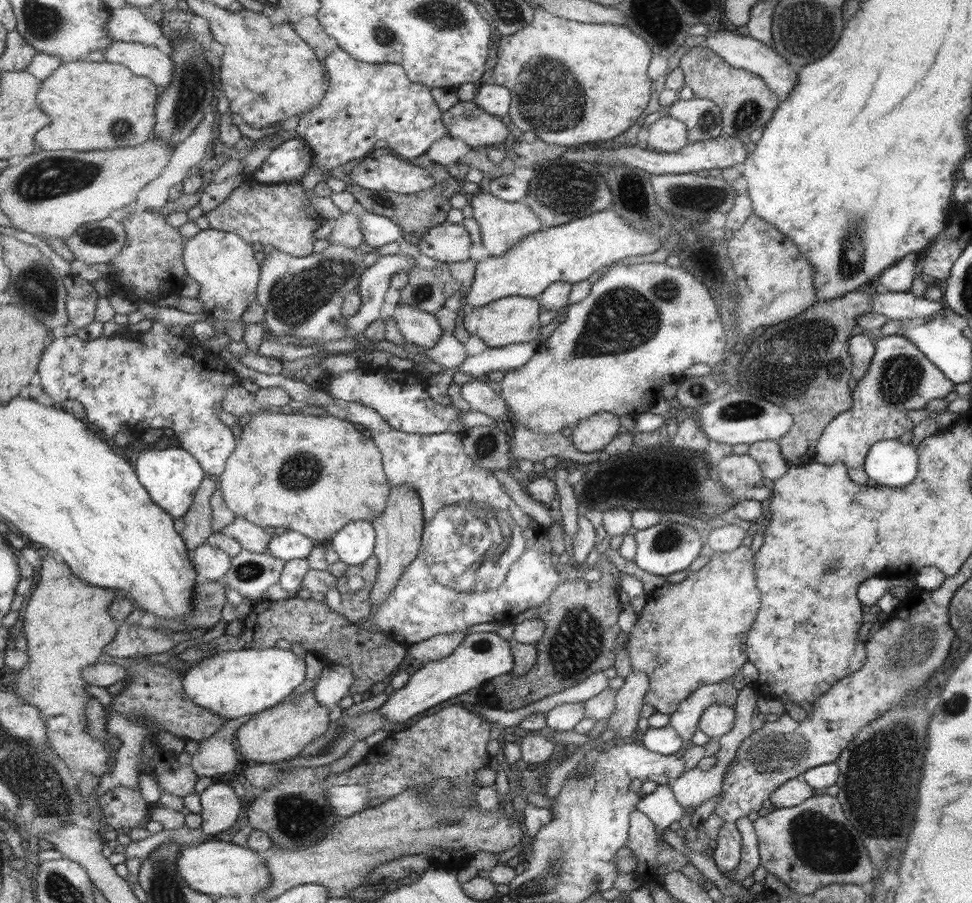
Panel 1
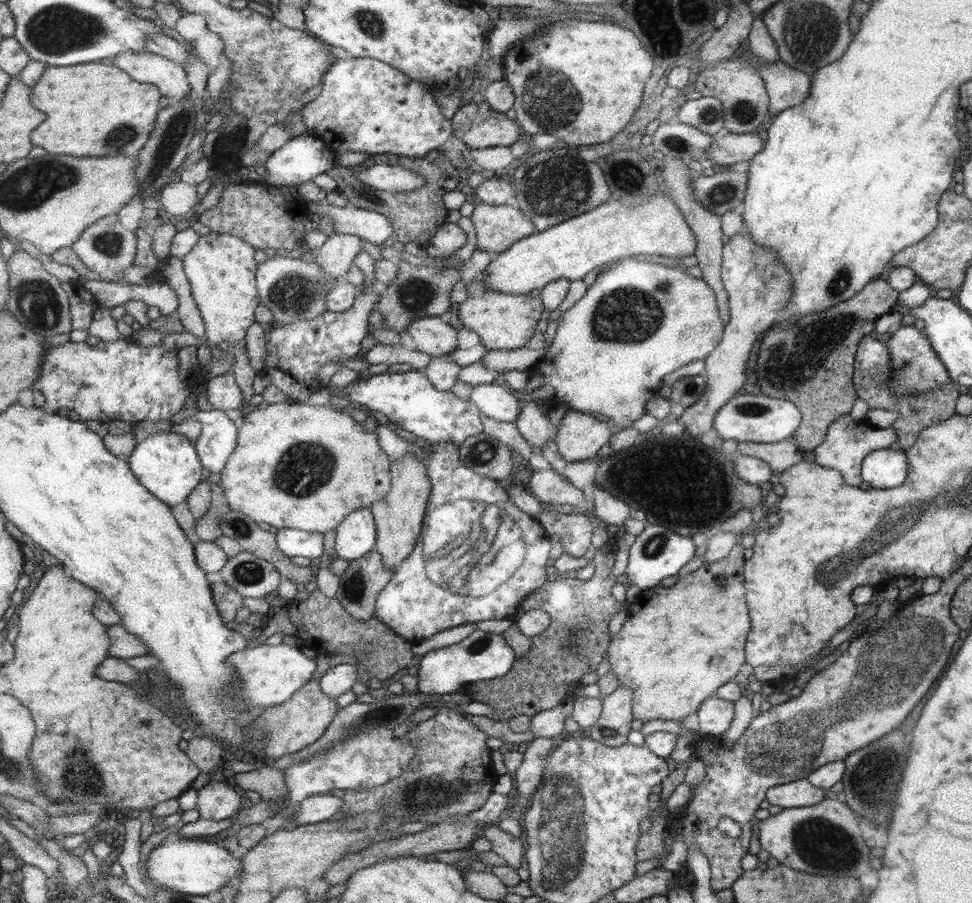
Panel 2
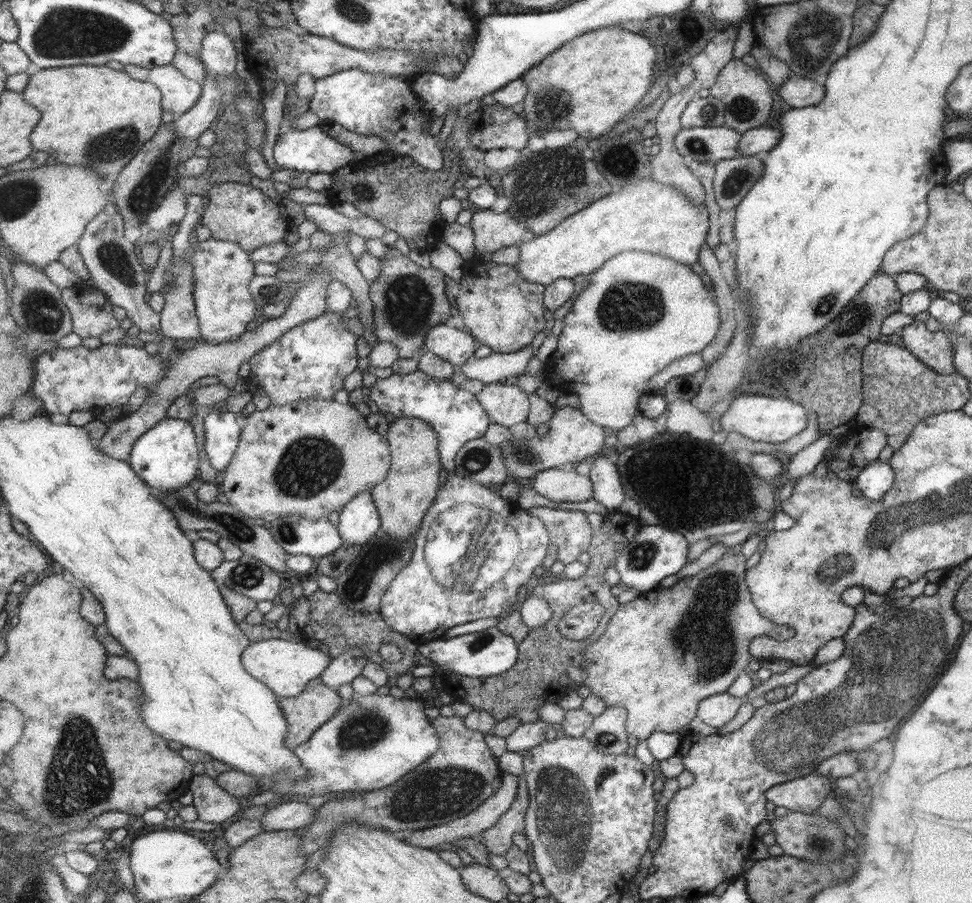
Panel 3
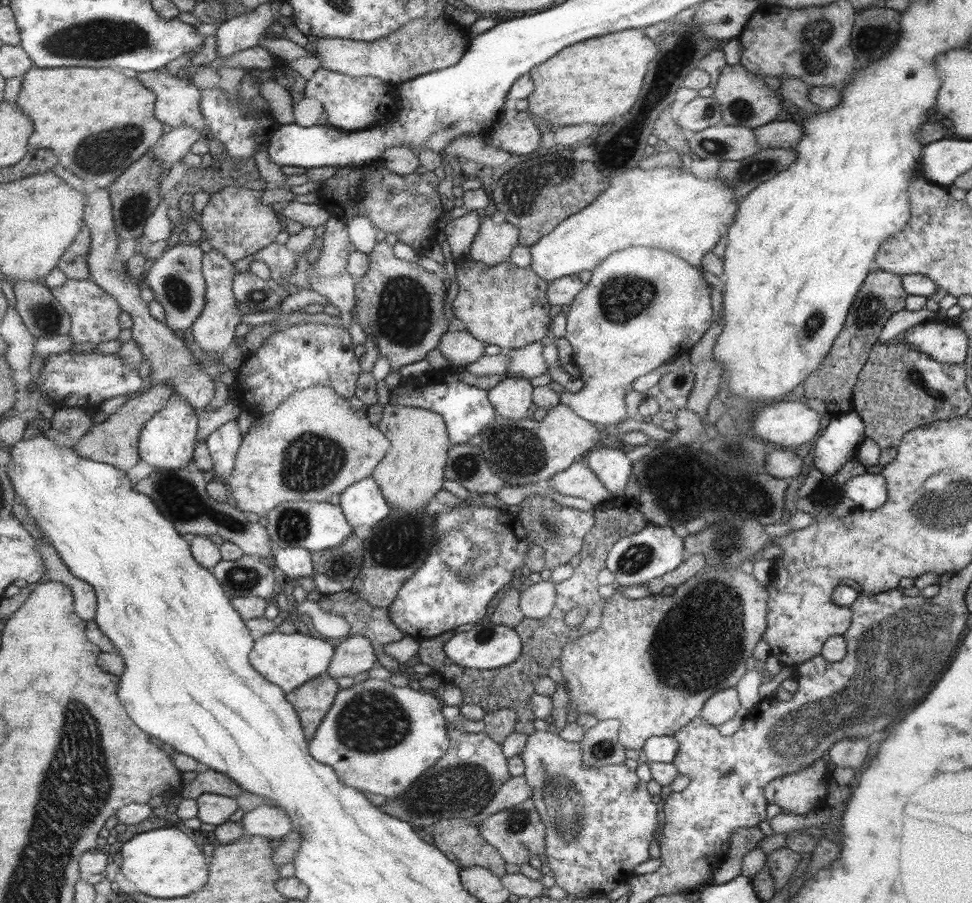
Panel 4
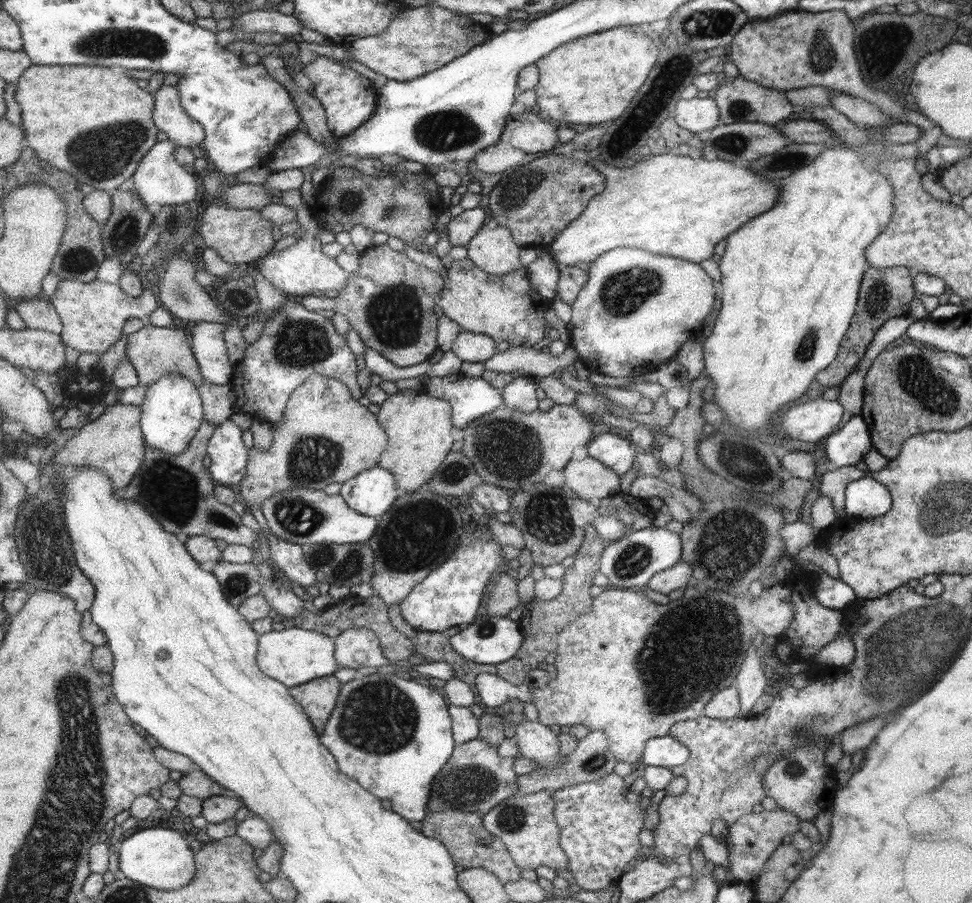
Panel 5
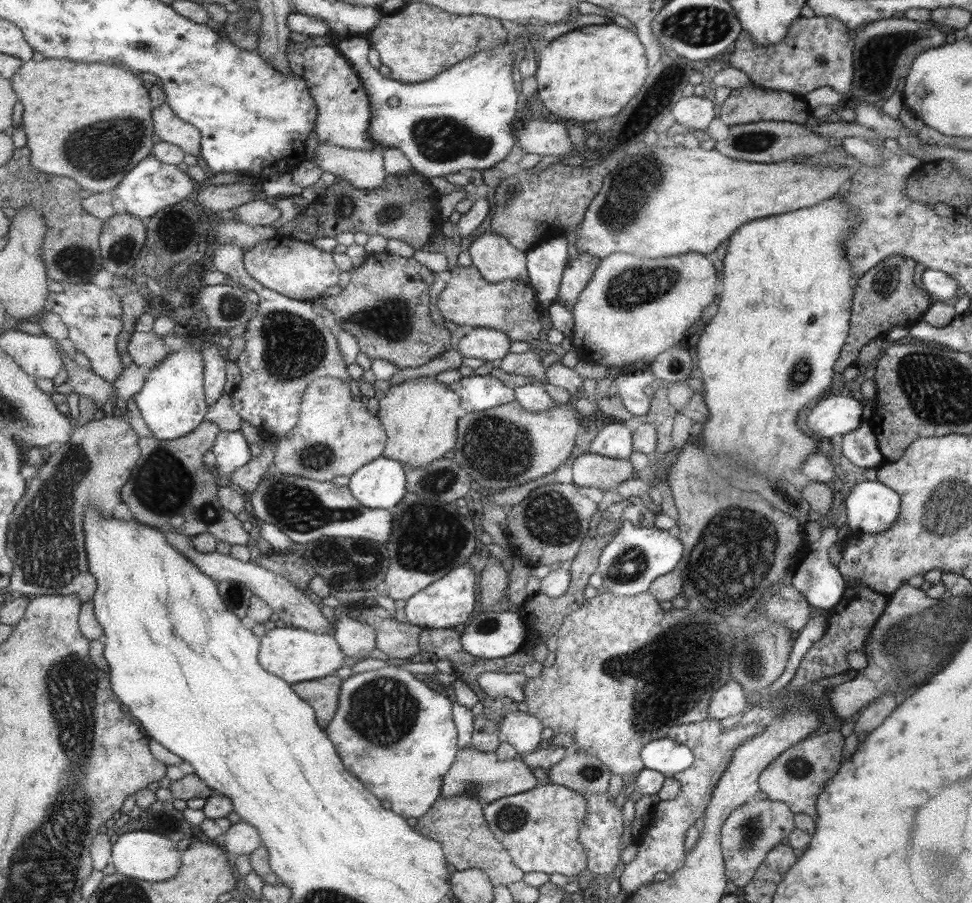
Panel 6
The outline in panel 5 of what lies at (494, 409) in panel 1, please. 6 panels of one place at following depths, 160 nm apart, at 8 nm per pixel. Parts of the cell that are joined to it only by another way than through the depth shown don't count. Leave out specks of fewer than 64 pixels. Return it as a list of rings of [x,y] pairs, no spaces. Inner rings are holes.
[[[516,376],[509,385],[500,390],[503,405],[509,410],[530,413],[537,408],[538,395],[535,379],[527,376]]]

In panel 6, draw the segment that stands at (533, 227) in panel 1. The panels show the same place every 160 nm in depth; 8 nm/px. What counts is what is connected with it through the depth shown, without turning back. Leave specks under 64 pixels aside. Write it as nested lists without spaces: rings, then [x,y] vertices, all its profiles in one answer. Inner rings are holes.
[[[484,232],[467,249],[472,265],[489,283],[507,279],[527,281],[527,254],[517,250],[503,235]]]

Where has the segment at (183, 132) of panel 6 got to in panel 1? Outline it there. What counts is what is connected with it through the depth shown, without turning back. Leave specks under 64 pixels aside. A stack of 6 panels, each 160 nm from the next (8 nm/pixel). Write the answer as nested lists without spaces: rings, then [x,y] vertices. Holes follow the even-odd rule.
[[[113,41],[105,52],[105,60],[128,66],[137,76],[150,78],[159,86],[167,88],[174,75],[172,58],[154,45],[138,42]]]

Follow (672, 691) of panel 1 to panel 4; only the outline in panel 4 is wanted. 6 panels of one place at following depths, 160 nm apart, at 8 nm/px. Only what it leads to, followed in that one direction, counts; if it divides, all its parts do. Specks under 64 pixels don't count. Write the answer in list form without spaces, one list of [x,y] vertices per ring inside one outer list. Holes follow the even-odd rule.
[[[707,568],[699,571],[695,576],[688,578],[686,582],[676,587],[677,590],[671,595],[662,595],[657,593],[639,599],[630,599],[621,595],[622,588],[617,590],[609,598],[605,598],[605,606],[601,611],[601,622],[599,628],[585,636],[571,640],[561,650],[558,660],[560,661],[559,669],[562,672],[566,694],[568,695],[568,705],[566,713],[574,709],[578,714],[589,713],[596,717],[599,721],[603,719],[617,719],[620,722],[618,732],[618,741],[627,749],[639,751],[644,742],[649,737],[656,736],[674,736],[681,728],[684,728],[688,722],[691,722],[699,716],[704,702],[708,700],[712,694],[733,688],[737,681],[745,673],[745,662],[751,656],[751,650],[755,648],[759,636],[763,635],[767,626],[767,600],[768,592],[765,587],[758,584],[753,575],[741,571],[740,568],[726,569]]]

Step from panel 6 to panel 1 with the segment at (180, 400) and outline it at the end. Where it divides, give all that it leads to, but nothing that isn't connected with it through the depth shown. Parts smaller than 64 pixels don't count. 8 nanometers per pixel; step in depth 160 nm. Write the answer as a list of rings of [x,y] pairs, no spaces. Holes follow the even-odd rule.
[[[155,446],[155,449],[141,452],[136,460],[136,471],[141,484],[149,491],[153,502],[156,502],[163,510],[166,510],[174,518],[184,518],[193,506],[197,491],[205,478],[204,468],[191,453],[179,446]]]

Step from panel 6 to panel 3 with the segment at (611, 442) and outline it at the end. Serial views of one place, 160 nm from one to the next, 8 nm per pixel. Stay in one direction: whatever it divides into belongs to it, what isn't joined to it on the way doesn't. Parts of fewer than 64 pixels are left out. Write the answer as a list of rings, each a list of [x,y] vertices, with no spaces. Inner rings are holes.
[[[599,456],[593,459],[594,465],[588,477],[592,486],[592,498],[603,504],[609,513],[618,512],[617,508],[623,502],[623,488],[619,484],[617,470],[611,462]]]

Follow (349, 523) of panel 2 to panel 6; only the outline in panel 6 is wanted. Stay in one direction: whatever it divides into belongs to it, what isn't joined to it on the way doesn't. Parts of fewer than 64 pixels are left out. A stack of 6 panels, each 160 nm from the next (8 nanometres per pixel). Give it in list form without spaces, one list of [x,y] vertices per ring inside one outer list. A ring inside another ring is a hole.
[[[385,456],[360,468],[350,477],[349,488],[363,506],[393,510],[407,496],[403,464]]]

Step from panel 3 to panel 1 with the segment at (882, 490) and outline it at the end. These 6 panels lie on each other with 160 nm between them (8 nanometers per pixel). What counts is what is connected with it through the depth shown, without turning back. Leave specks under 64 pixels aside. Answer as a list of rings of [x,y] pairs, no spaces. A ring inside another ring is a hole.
[[[897,439],[877,442],[868,450],[864,470],[877,486],[904,487],[915,480],[918,472],[915,448]]]

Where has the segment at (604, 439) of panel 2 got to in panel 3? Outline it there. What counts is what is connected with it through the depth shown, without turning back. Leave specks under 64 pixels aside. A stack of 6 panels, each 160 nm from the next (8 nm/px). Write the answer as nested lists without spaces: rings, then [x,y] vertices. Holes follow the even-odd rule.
[[[568,406],[555,409],[547,426],[548,431],[541,438],[535,436],[535,438],[527,440],[526,437],[521,437],[521,439],[512,437],[509,444],[504,442],[499,447],[506,469],[517,480],[527,482],[540,470],[558,468],[566,462],[578,463],[581,460],[589,459],[589,456],[595,456],[601,450],[603,436],[606,436],[603,434],[601,426],[585,418],[580,410]]]

